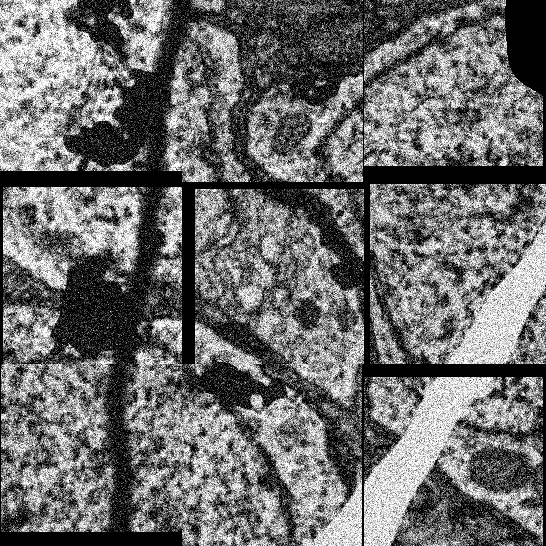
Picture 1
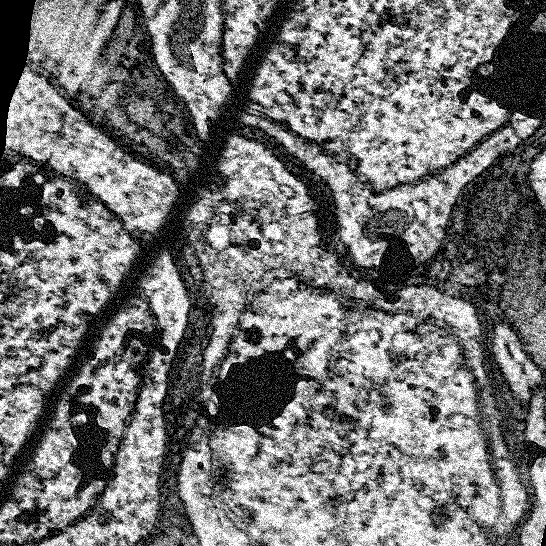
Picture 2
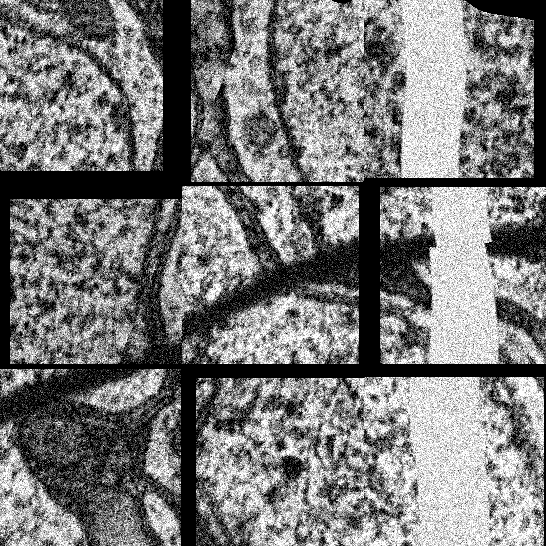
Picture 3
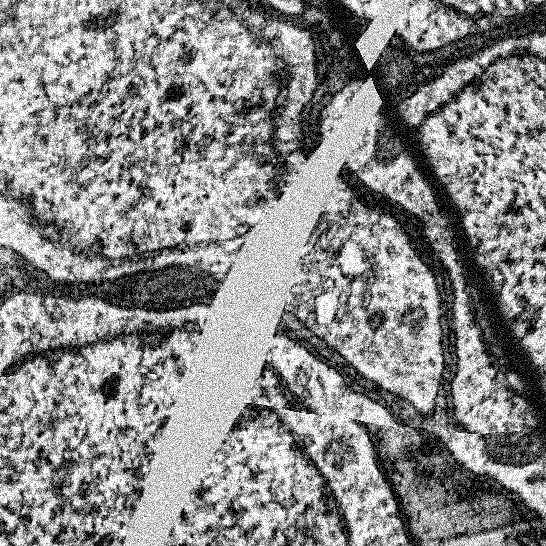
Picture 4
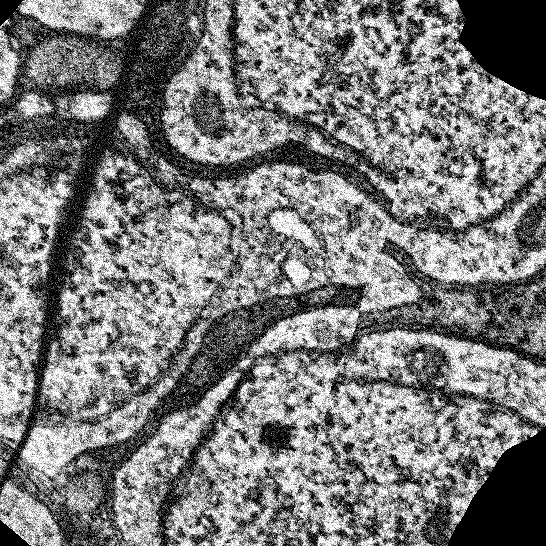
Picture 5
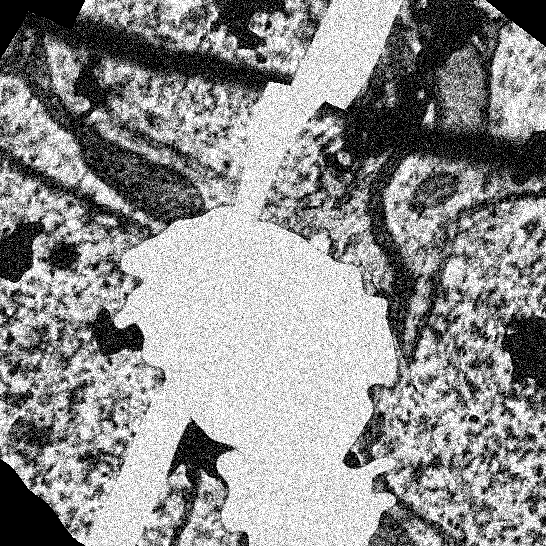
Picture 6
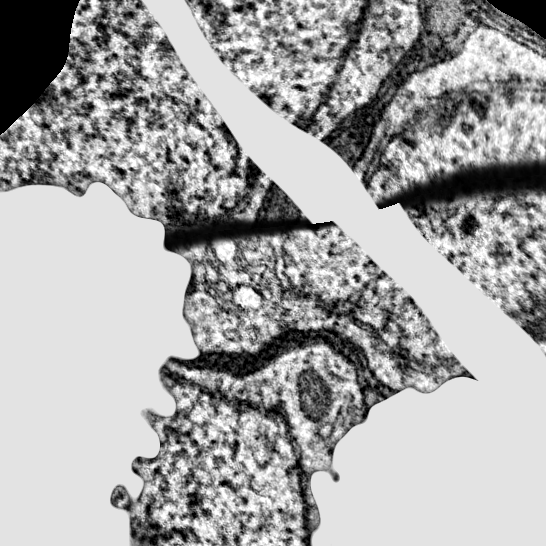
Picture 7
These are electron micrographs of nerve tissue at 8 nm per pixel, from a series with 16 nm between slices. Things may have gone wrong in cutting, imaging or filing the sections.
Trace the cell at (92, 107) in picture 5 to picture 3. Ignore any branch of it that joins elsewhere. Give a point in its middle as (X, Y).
(163, 520)

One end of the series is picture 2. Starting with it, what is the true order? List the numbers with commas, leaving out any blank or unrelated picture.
2, 1, 7, 4, 3, 6, 5

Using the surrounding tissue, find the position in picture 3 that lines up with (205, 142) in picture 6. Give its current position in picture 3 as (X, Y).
(295, 313)

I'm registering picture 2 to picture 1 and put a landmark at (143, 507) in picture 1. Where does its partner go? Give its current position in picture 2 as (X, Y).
(13, 308)

